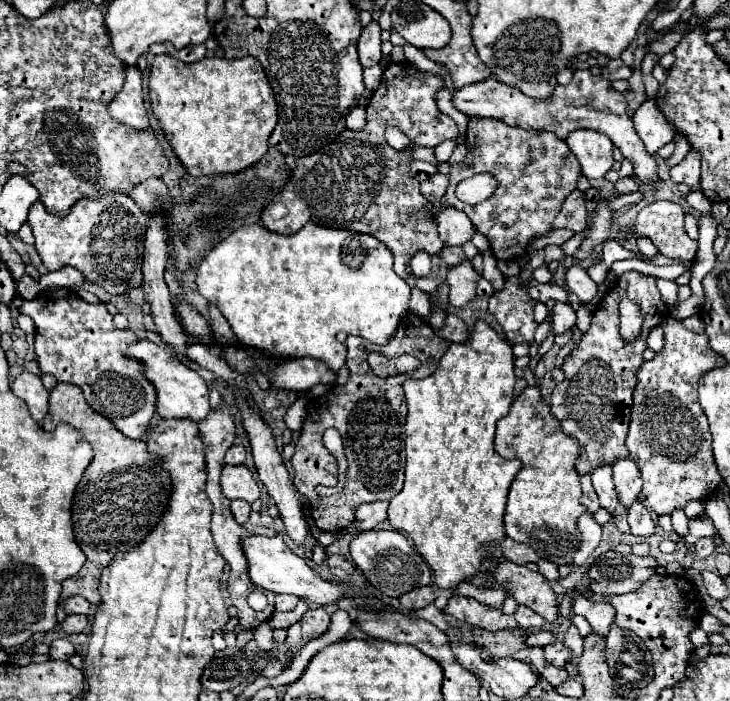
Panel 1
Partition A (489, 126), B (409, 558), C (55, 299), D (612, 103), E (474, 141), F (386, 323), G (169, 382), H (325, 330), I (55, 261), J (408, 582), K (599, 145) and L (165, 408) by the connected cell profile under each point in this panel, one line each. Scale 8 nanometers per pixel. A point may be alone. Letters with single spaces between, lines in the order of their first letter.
A E
B J
C
D
F H
G L
I
K

